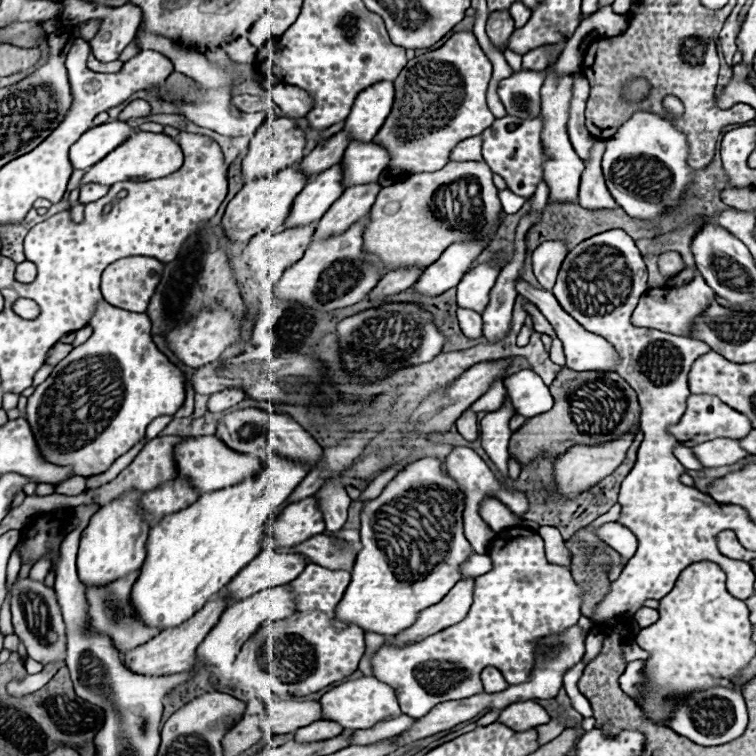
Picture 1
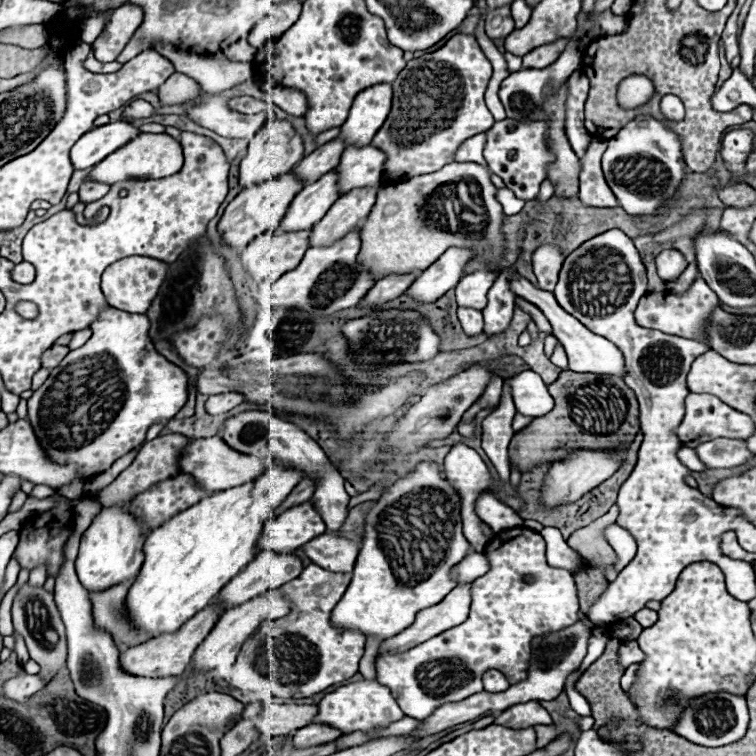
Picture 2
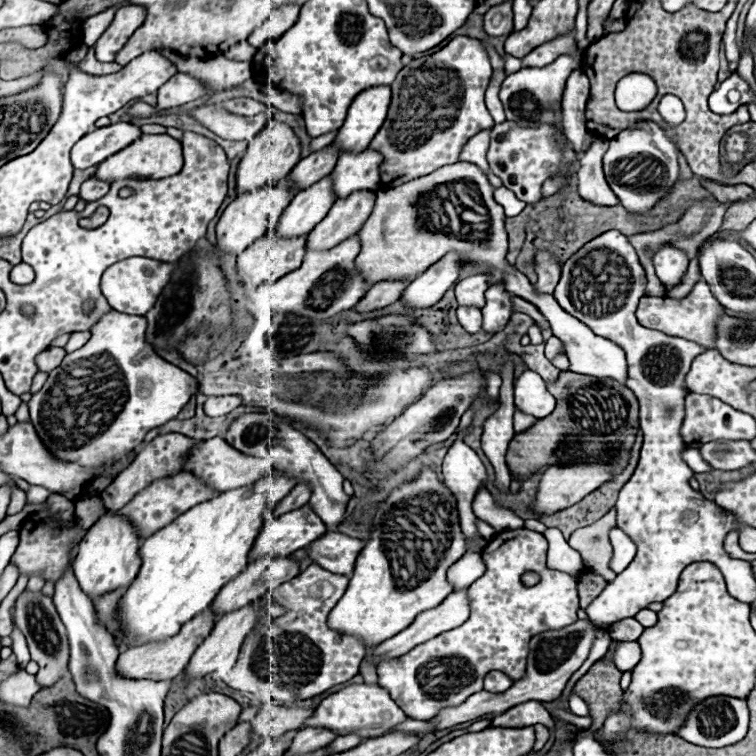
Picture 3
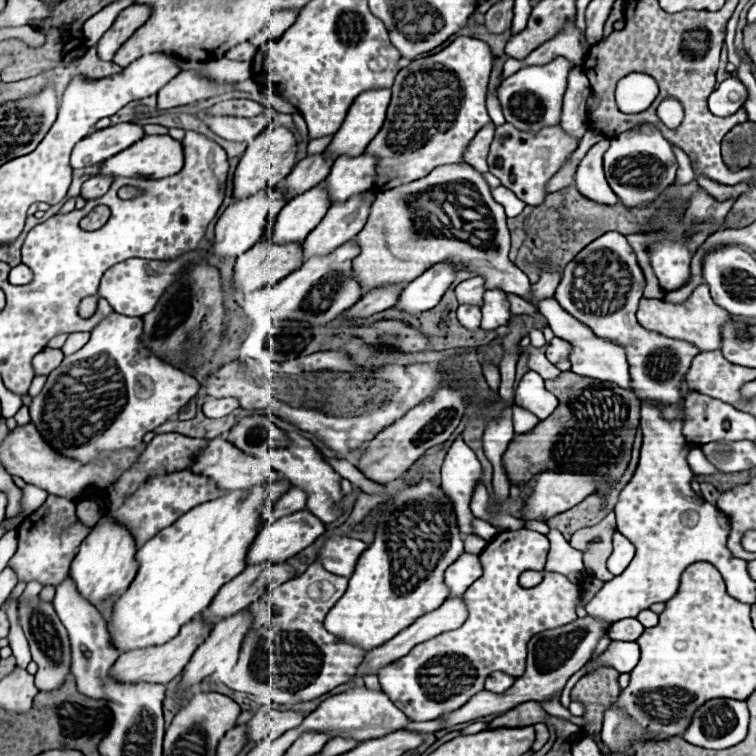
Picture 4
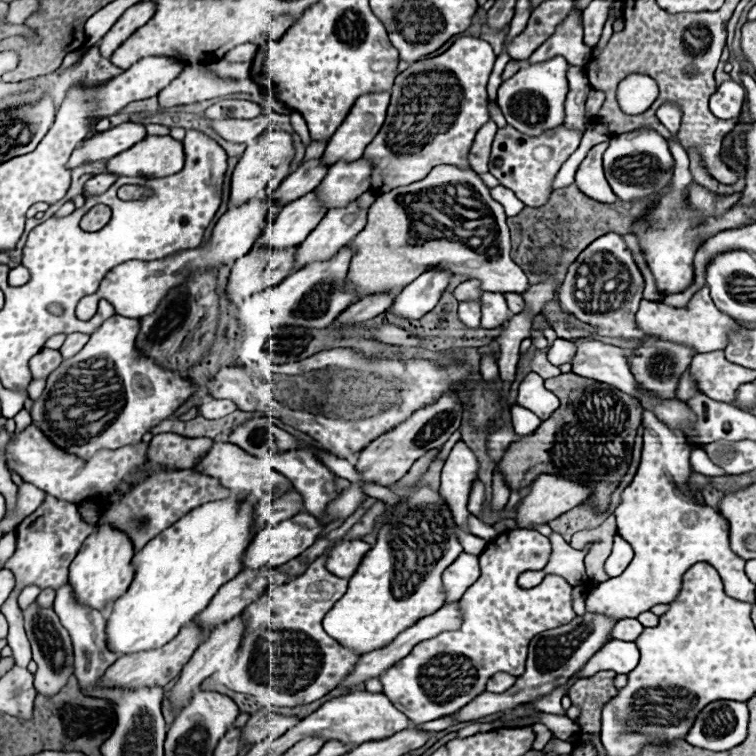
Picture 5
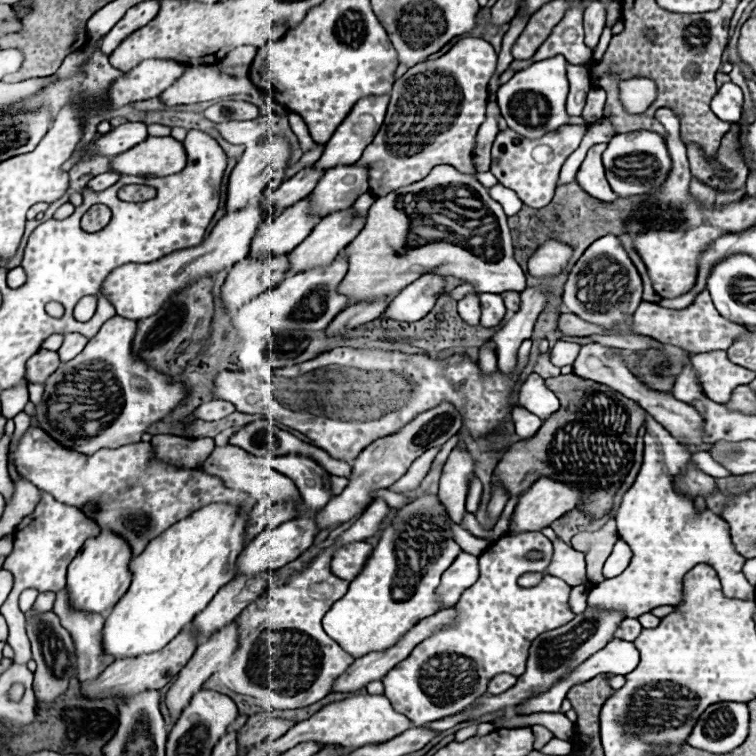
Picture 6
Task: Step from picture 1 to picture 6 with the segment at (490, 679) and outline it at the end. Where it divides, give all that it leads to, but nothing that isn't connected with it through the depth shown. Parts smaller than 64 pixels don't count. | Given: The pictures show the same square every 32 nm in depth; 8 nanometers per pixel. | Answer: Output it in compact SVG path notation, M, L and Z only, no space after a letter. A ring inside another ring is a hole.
M498 674L488 682L488 692L490 694L502 694L508 688L512 688L516 684L516 676L512 674Z

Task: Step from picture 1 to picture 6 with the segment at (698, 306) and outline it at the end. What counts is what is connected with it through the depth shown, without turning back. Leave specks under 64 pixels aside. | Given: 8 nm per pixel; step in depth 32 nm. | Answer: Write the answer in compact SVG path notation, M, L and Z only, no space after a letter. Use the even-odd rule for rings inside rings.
M702 290L702 294L698 294L694 298L694 302L682 310L670 310L670 308L658 306L656 302L642 300L638 310L634 312L632 328L634 328L634 332L638 332L642 336L650 336L650 338L656 338L660 342L680 346L692 354L726 350L734 338L738 338L742 332L746 332L746 328L742 328L740 324L734 324L734 322L722 318L722 314L718 314L708 290Z

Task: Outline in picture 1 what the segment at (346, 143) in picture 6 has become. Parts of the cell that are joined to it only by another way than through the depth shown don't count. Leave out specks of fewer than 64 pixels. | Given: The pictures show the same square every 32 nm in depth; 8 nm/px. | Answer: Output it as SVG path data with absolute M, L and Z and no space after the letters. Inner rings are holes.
M378 82L362 90L352 106L344 130L348 130L352 140L370 142L374 134L378 134L378 130L382 128L382 122L388 118L392 104L394 104L392 82Z

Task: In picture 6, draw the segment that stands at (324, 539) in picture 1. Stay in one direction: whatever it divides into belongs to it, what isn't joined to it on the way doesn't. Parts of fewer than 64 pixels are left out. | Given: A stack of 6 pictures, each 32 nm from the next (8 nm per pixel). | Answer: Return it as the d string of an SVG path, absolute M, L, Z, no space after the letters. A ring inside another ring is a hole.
M354 542L354 546L344 546L330 560L330 570L342 580L354 580L370 556L370 550L372 546L368 542Z

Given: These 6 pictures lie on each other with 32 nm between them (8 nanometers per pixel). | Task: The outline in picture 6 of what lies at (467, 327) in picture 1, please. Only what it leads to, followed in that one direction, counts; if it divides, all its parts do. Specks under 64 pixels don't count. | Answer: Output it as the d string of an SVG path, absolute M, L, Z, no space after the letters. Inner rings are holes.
M466 296L458 300L458 314L468 326L480 324L480 300L478 296Z

